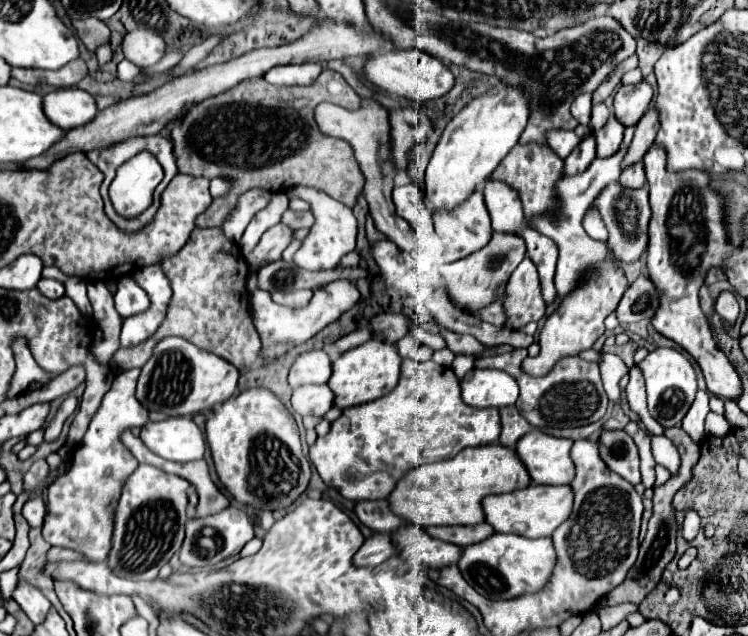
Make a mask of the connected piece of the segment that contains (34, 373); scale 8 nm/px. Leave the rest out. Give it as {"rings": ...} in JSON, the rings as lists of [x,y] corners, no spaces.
{"rings":[[[15,338],[13,354],[15,354],[17,370],[15,370],[15,376],[11,380],[11,398],[27,394],[35,388],[41,388],[43,384],[47,384],[53,378],[49,372],[45,372],[37,366],[25,338]]]}

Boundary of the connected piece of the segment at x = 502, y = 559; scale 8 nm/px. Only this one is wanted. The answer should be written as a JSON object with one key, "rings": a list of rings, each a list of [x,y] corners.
{"rings":[[[493,534],[487,538],[487,542],[465,548],[459,560],[459,570],[463,578],[485,598],[505,600],[523,594],[537,594],[539,590],[543,590],[543,586],[547,586],[551,578],[555,564],[557,558],[551,538],[531,540],[517,534]]]}

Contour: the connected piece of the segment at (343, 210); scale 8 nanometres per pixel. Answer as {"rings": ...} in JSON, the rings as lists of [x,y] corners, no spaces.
{"rings":[[[297,186],[284,191],[288,199],[301,198],[312,205],[315,224],[310,229],[307,238],[303,240],[303,246],[295,252],[295,264],[305,270],[329,270],[339,264],[339,260],[353,252],[355,248],[355,236],[357,236],[357,220],[351,212],[351,208],[343,206],[341,202],[335,202],[327,194],[321,194],[315,188]]]}

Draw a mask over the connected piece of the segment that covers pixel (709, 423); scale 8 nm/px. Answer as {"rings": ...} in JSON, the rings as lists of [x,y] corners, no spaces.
{"rings":[[[709,412],[706,417],[706,432],[711,436],[727,436],[731,430],[731,425],[723,415]]]}

